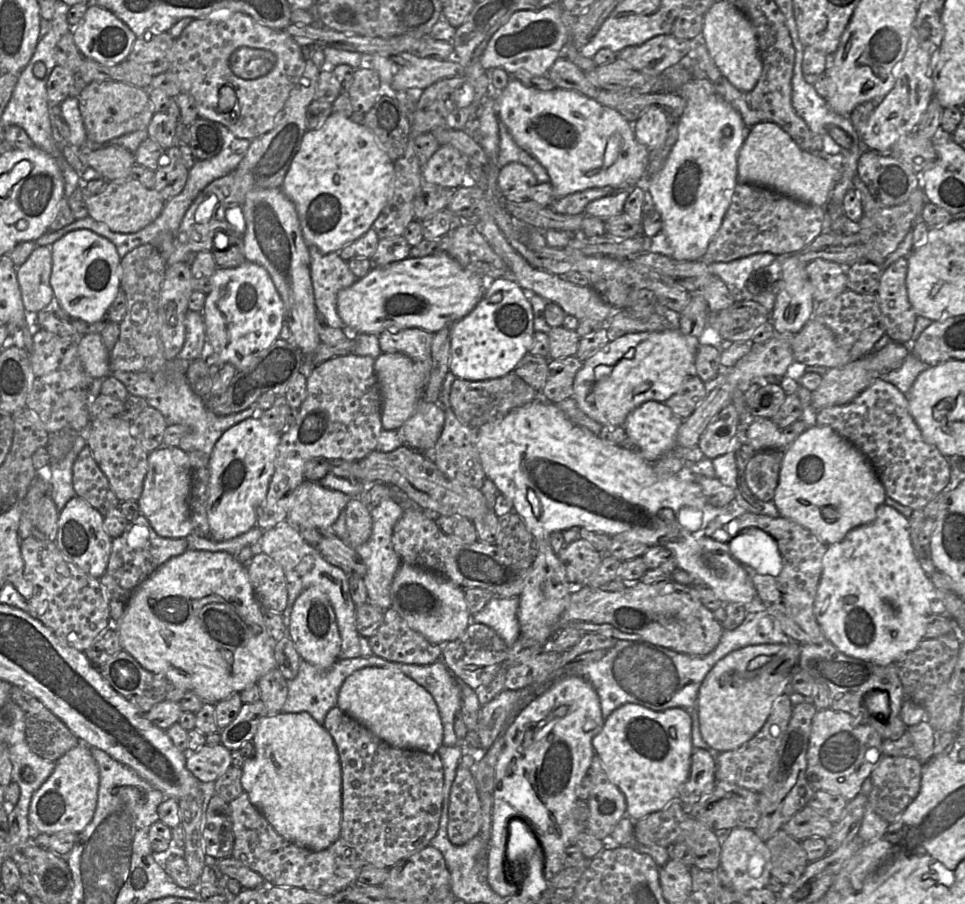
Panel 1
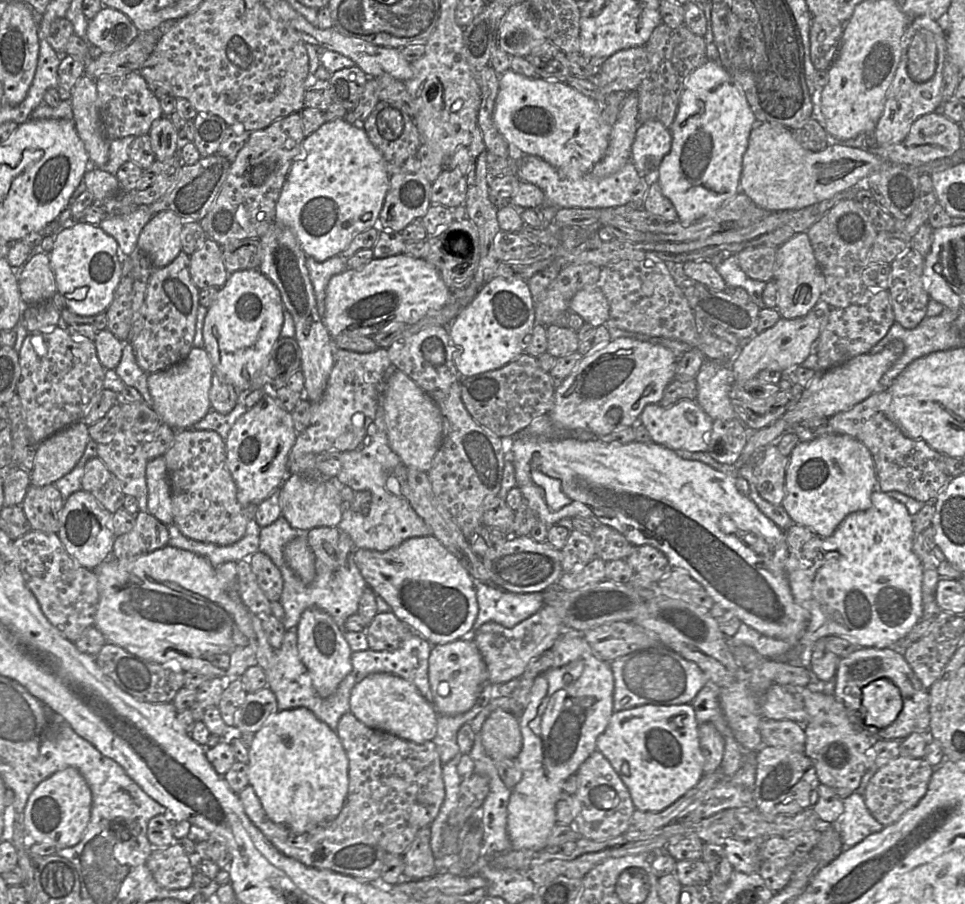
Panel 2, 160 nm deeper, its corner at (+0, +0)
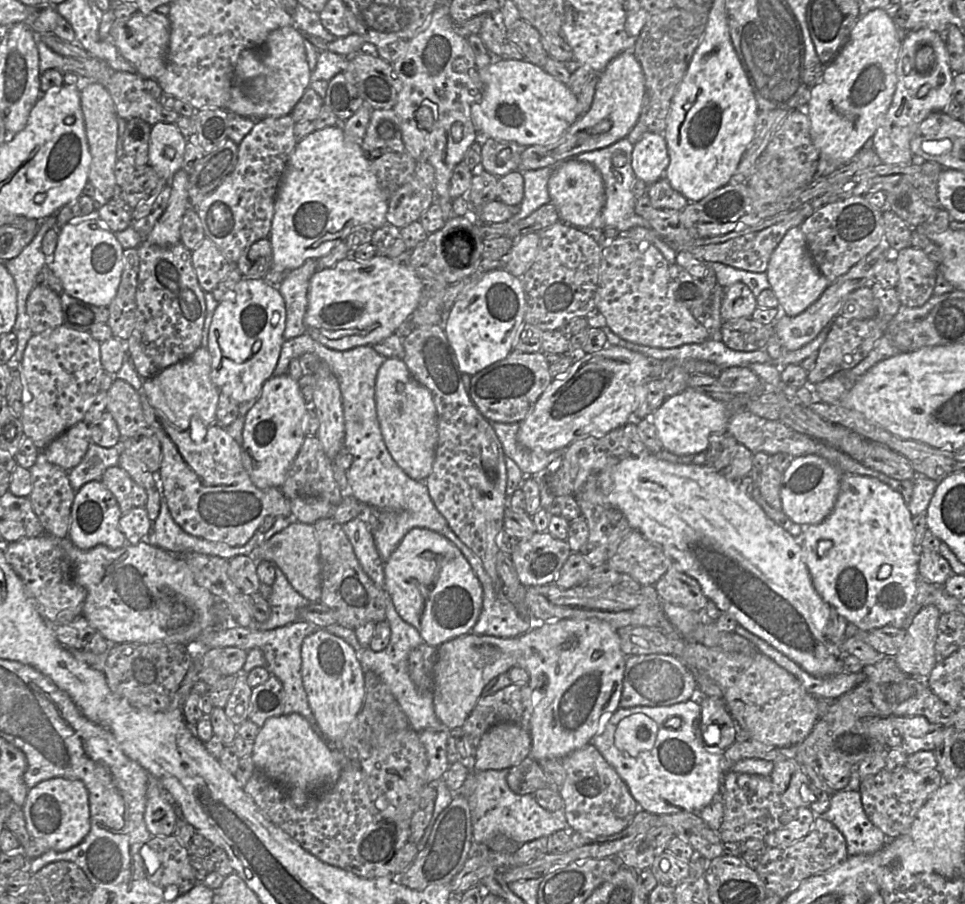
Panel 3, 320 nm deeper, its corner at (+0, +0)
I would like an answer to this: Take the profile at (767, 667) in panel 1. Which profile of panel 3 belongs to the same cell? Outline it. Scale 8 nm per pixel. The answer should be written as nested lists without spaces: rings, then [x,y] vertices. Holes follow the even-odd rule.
[[[843,474],[831,514],[821,523],[805,526],[802,544],[804,562],[815,590],[848,623],[862,630],[899,625],[914,605],[917,592],[919,549],[914,545],[912,514],[903,496],[877,478]]]

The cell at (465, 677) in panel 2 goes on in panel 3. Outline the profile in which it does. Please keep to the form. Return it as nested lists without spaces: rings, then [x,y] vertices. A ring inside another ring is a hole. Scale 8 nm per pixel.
[[[595,618],[535,621],[529,631],[514,638],[465,634],[437,647],[434,711],[449,730],[460,728],[493,678],[514,666],[523,667],[529,673],[528,684],[532,689],[529,756],[536,761],[563,759],[591,743],[606,717],[619,708],[625,663],[618,631]],[[544,676],[547,684],[538,688],[538,679]]]

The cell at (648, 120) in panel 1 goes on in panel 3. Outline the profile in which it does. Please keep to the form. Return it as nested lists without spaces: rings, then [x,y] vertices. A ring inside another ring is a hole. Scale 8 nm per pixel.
[[[647,133],[633,145],[632,169],[647,186],[664,177],[669,162],[664,134]]]

